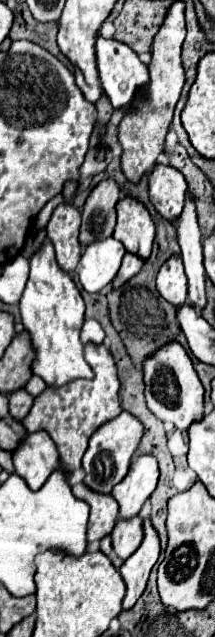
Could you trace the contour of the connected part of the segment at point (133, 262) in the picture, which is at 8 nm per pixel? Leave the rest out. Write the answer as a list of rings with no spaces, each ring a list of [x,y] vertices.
[[[126,253],[124,255],[124,261],[122,261],[122,267],[120,267],[120,271],[118,271],[118,275],[114,277],[114,287],[118,289],[118,287],[122,287],[128,279],[132,279],[134,275],[138,275],[138,271],[140,271],[140,267],[144,265],[144,261],[146,259],[142,259],[140,255],[134,255],[134,253]]]

